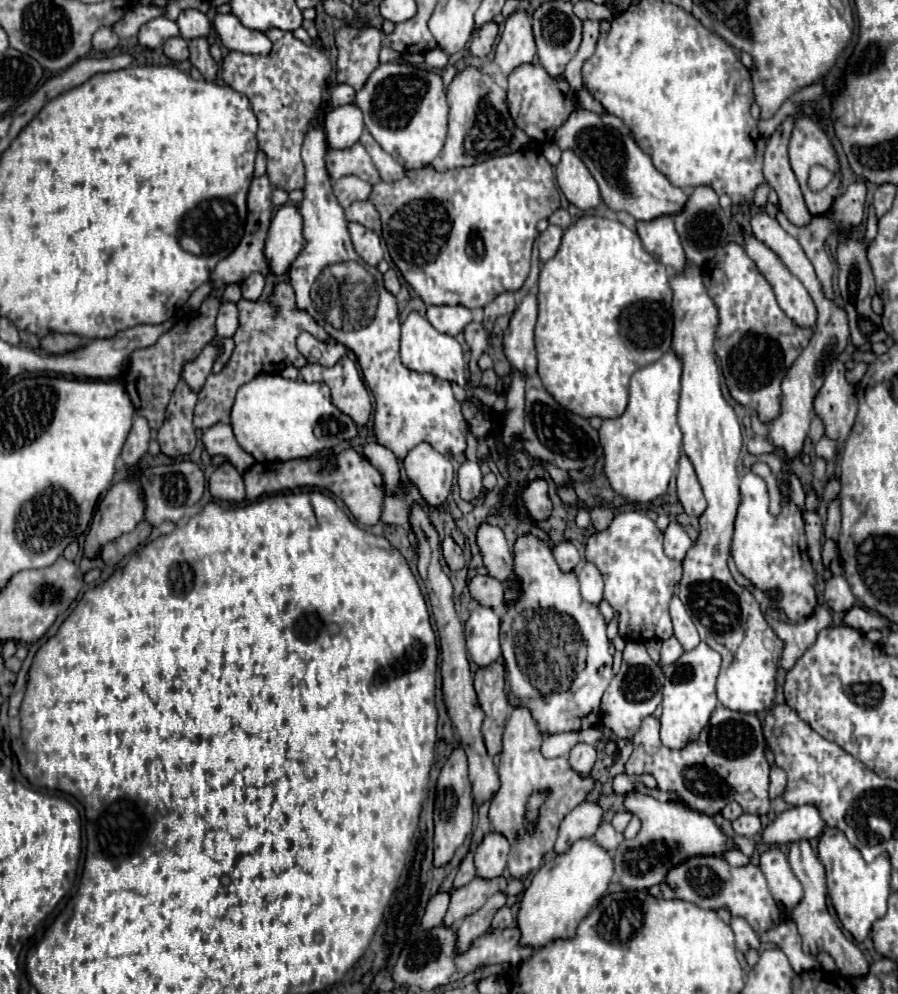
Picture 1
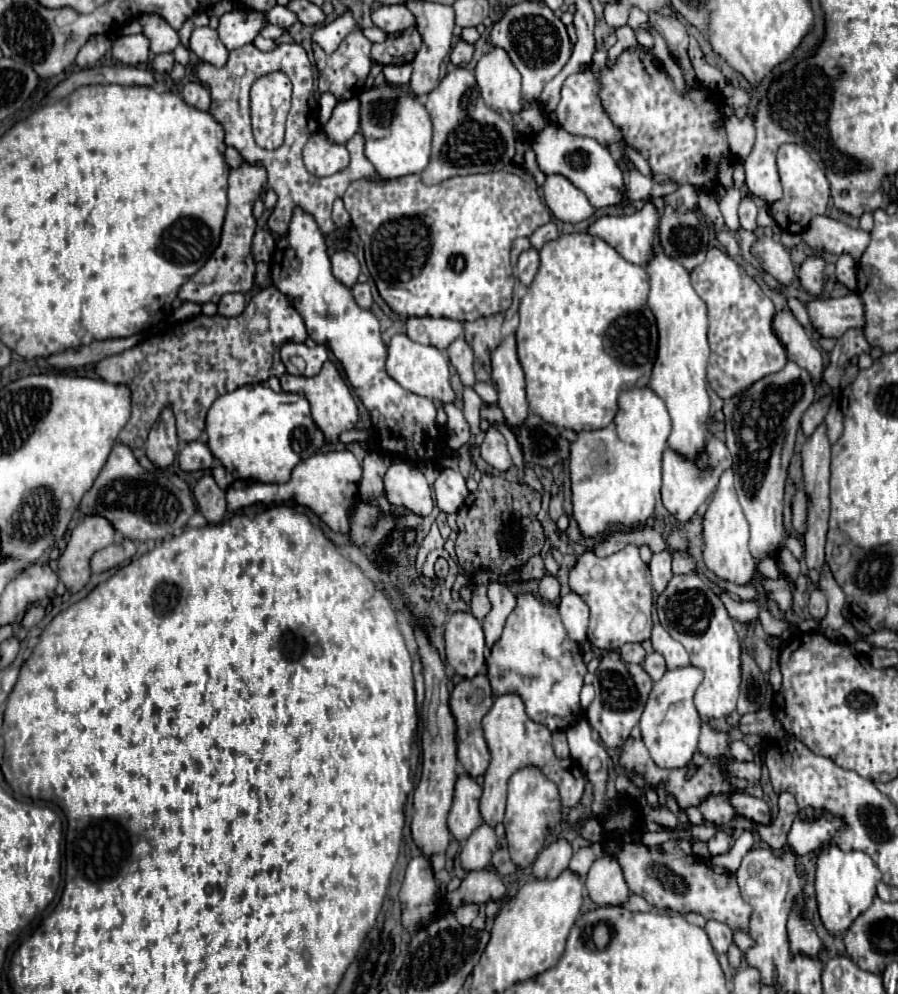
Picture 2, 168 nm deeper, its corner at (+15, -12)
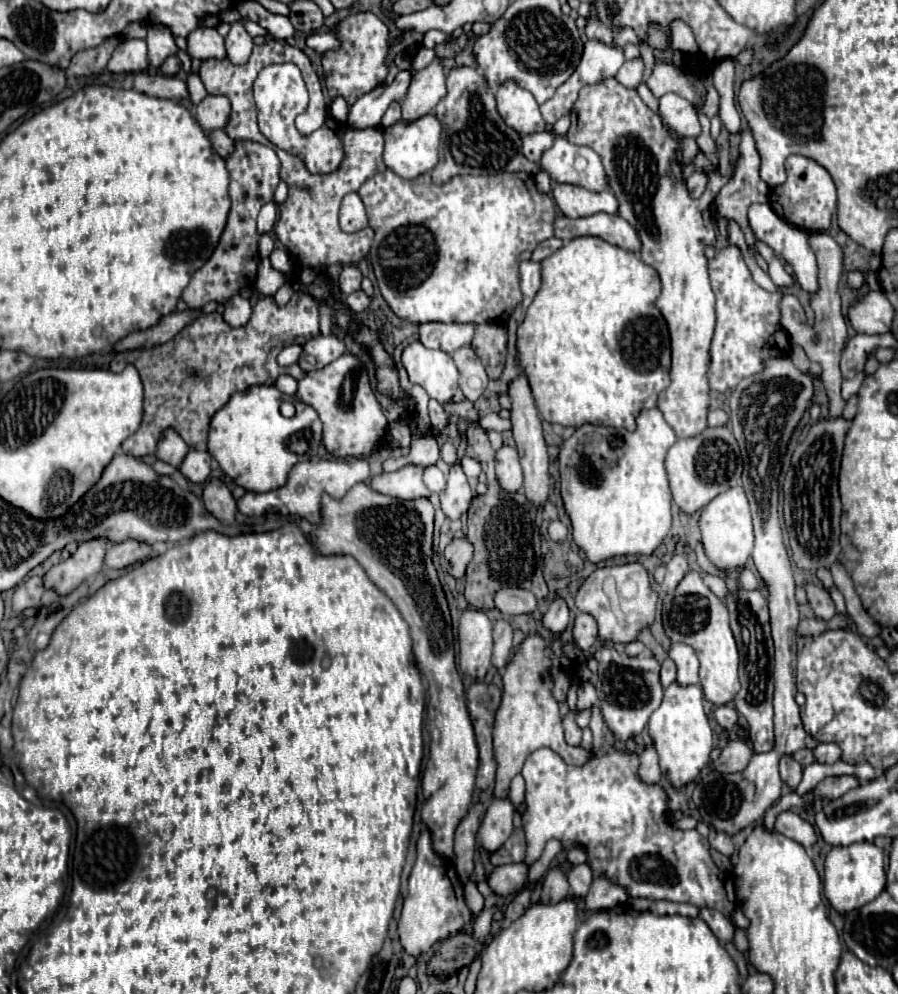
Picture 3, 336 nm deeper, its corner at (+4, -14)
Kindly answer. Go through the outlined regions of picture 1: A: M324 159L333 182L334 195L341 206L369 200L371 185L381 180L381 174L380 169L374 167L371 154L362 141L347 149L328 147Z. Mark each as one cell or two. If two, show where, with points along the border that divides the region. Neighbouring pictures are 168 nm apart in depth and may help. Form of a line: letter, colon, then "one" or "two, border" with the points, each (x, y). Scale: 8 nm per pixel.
A: two, border (332, 181), (346, 174), (355, 174), (371, 184)

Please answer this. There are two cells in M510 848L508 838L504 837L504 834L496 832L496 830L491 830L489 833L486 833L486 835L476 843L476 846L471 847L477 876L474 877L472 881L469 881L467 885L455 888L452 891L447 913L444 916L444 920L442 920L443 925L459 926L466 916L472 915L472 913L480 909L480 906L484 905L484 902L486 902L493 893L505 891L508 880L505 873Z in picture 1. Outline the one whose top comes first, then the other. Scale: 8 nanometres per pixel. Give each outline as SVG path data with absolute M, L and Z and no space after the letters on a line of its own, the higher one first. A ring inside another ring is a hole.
M491 830L472 846L473 861L478 877L494 878L506 873L510 842L504 834Z
M506 875L494 878L474 877L467 885L455 888L451 893L450 904L442 924L459 926L462 920L472 915L493 893L504 892L507 886Z

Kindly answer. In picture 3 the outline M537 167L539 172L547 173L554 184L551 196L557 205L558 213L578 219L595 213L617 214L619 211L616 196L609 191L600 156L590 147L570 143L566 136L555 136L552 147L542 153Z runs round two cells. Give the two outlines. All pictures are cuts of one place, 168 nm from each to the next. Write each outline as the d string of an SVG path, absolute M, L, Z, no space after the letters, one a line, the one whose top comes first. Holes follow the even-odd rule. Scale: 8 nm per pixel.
M555 136L552 147L542 153L537 167L539 172L548 174L553 184L579 185L589 191L603 191L608 188L607 175L596 151L590 147L570 143L566 136Z
M554 184L551 196L558 213L571 219L590 217L595 213L617 214L619 204L609 188L603 191L589 191L586 187L572 184Z

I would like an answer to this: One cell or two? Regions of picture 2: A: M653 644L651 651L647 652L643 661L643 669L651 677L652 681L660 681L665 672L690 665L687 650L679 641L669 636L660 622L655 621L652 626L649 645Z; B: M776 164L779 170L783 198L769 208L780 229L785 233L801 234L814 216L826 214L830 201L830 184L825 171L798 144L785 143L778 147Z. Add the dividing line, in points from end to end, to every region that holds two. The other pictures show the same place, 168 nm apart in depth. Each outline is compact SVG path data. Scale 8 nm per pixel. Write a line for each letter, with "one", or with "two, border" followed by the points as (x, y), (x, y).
A: two, border (651, 651), (653, 650), (660, 654), (668, 669)
B: one

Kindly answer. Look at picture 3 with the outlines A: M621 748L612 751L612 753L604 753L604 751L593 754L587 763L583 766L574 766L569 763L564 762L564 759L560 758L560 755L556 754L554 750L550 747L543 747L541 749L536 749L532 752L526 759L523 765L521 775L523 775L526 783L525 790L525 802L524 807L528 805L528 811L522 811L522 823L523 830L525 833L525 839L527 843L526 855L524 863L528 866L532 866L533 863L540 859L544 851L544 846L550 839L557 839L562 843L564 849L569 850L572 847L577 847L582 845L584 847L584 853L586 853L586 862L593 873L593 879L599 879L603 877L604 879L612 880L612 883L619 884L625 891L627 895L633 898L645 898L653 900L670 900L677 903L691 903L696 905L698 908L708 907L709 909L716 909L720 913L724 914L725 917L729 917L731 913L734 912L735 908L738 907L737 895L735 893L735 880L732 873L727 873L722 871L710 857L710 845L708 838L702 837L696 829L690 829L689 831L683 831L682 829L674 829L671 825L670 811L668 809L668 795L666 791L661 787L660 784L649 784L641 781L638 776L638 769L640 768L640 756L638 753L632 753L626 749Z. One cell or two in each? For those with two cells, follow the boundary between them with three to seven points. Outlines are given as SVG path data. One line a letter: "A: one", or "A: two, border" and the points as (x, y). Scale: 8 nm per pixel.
A: one

